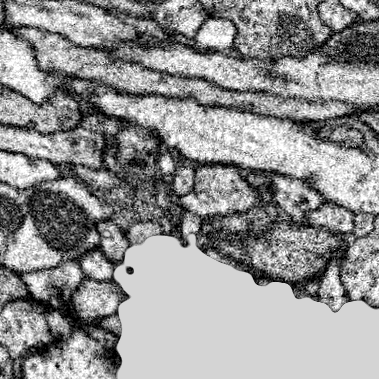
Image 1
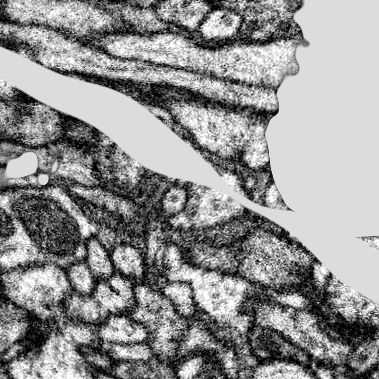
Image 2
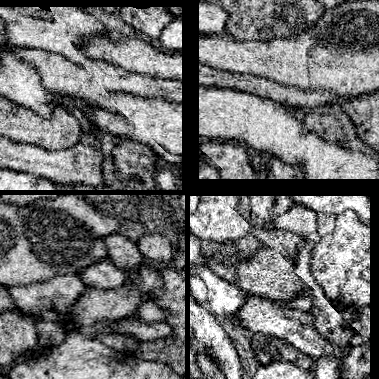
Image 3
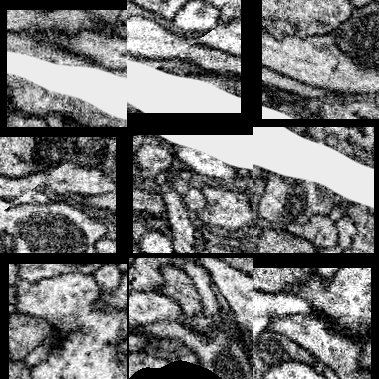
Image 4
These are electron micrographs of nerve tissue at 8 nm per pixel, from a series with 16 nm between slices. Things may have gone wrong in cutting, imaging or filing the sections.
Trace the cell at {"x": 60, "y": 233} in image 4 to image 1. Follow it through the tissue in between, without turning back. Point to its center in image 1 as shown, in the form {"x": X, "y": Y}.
{"x": 23, "y": 229}

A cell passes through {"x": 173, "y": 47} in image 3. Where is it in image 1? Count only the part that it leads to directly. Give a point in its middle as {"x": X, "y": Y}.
{"x": 217, "y": 35}

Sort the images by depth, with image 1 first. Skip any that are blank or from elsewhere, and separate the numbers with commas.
1, 3, 2, 4

